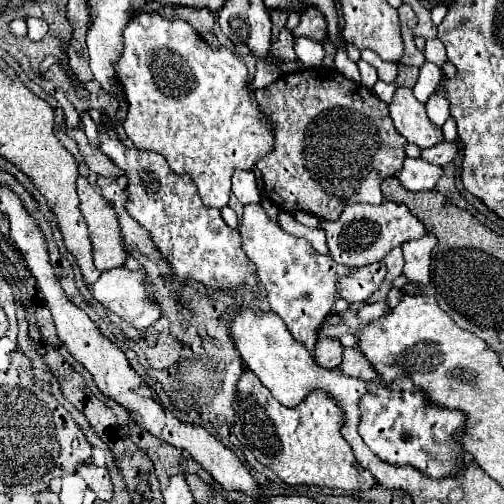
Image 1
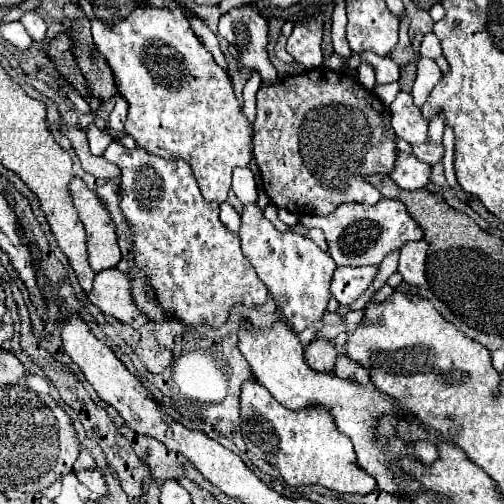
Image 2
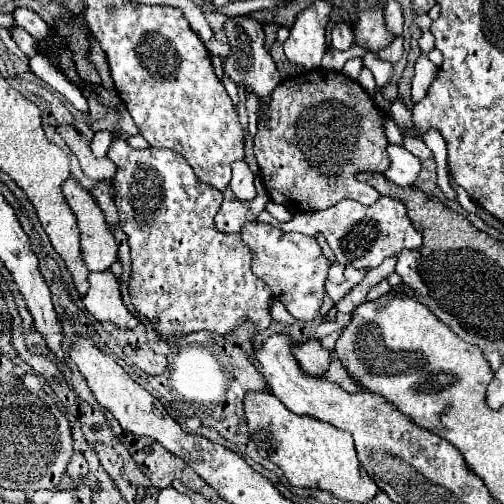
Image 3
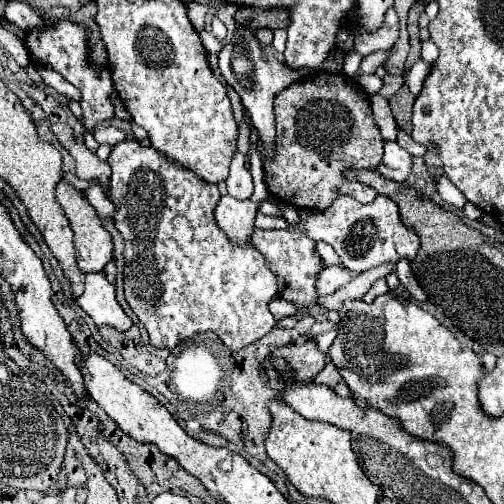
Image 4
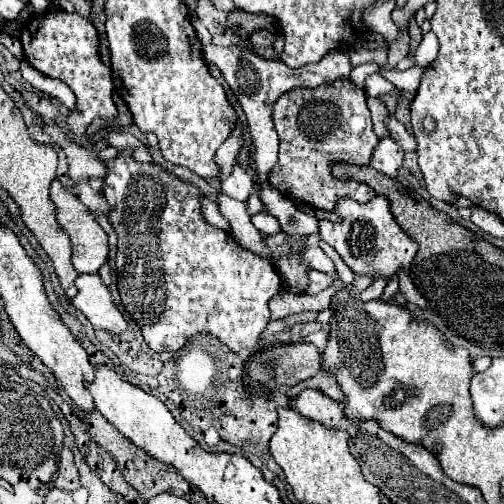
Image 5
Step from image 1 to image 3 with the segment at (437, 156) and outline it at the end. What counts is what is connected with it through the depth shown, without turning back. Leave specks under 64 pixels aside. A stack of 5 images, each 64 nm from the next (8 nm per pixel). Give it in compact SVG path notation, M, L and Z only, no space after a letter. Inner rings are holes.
M416 138L416 140L404 140L404 148L408 152L412 152L414 156L418 156L420 160L430 160L434 154L432 150L422 142L422 138Z

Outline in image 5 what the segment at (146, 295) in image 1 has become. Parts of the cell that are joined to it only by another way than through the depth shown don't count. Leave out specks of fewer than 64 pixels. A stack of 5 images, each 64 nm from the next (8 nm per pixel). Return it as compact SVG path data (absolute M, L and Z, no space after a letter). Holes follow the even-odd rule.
M82 274L76 280L78 294L72 298L72 304L86 314L94 328L108 330L112 334L120 334L128 328L126 318L112 302L110 288L102 282L100 274Z

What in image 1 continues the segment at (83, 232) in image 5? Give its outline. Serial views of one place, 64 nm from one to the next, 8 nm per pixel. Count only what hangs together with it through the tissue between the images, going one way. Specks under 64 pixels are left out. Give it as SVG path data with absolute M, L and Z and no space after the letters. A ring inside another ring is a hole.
M78 178L78 196L80 210L88 222L90 240L94 246L94 264L96 268L112 270L124 266L128 252L122 242L120 222L116 210L100 196L100 192L88 182L88 178Z

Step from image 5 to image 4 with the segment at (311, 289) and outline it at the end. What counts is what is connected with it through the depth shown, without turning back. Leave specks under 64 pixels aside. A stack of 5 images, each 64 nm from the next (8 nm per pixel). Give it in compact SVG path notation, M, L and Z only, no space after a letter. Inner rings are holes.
M330 266L324 268L324 272L320 272L320 280L318 280L318 292L320 296L328 296L334 294L338 288L342 288L344 284L352 282L356 278L356 272L350 272L344 266Z

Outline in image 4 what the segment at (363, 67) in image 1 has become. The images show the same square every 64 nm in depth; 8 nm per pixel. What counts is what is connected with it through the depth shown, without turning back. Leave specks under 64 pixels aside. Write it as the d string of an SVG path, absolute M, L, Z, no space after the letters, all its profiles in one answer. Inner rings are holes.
M362 74L360 78L358 78L358 82L360 82L360 86L372 96L372 94L376 94L380 88L382 88L382 80L376 76L376 74Z

